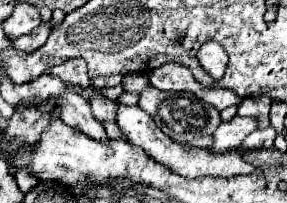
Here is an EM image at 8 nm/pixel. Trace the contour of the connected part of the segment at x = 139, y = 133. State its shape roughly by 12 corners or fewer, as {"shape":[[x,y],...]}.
{"shape":[[139,107],[117,109],[119,129],[187,179],[261,169],[231,149],[185,149]]}

